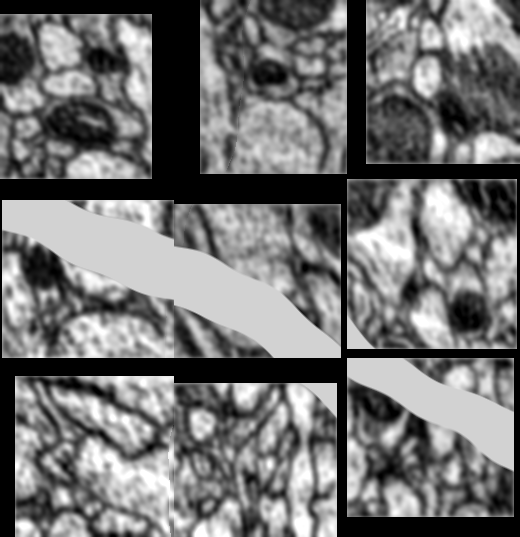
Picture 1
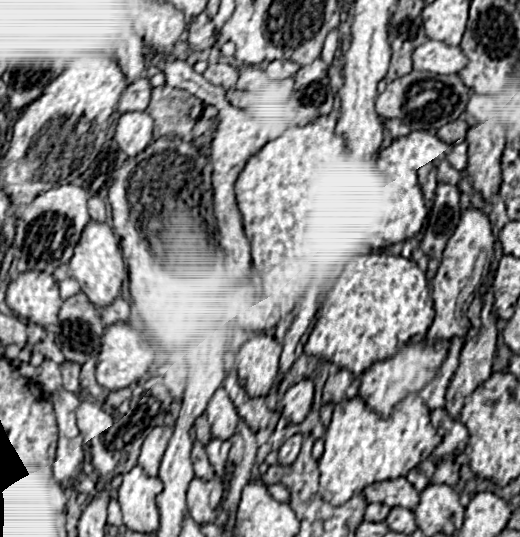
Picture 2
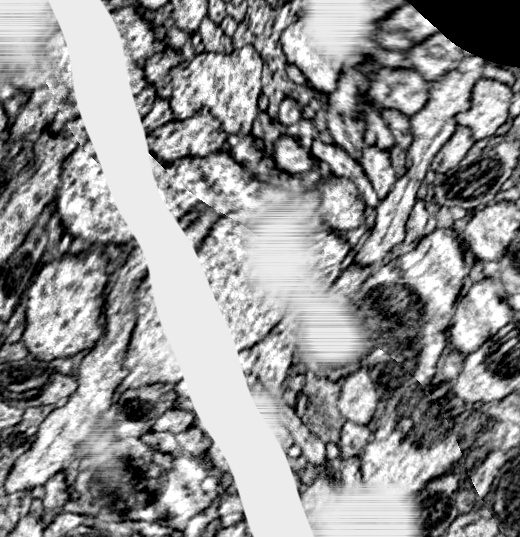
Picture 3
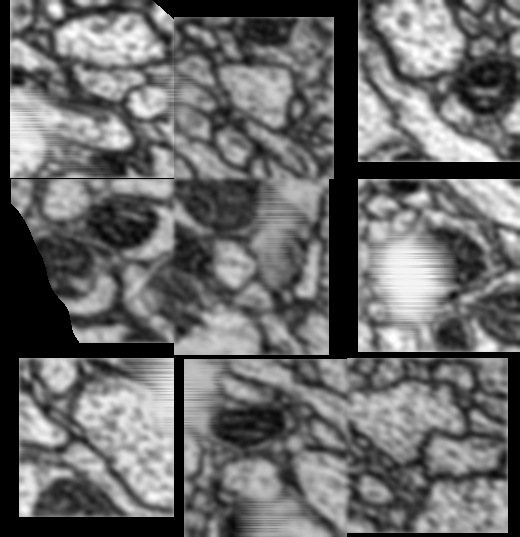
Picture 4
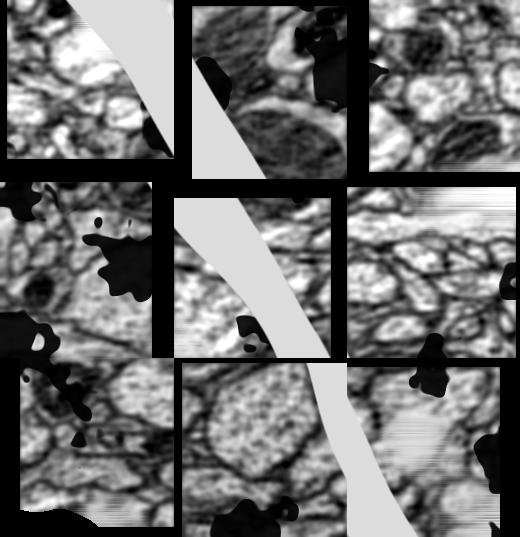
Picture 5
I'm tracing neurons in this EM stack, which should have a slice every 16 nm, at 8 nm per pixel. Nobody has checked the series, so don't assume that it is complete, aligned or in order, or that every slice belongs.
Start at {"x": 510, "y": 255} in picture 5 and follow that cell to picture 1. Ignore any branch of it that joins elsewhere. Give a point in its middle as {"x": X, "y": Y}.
{"x": 275, "y": 512}

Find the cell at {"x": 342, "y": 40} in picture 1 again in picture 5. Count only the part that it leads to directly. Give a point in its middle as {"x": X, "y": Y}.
{"x": 33, "y": 230}

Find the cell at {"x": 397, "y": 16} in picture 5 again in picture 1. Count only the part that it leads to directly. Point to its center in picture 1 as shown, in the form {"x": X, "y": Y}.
{"x": 506, "y": 266}

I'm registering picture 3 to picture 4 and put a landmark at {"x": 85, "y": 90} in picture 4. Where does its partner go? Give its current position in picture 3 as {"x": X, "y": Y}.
{"x": 0, "y": 171}

